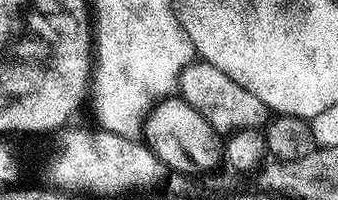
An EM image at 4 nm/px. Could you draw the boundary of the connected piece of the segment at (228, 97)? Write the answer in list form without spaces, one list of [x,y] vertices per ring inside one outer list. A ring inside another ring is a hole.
[[[193,61],[185,67],[180,74],[178,84],[179,98],[188,106],[193,107],[218,133],[231,133],[233,131],[254,131],[263,128],[269,122],[270,112],[268,106],[248,89],[242,89],[236,81],[230,81],[226,73],[214,69],[214,65],[203,61]]]

